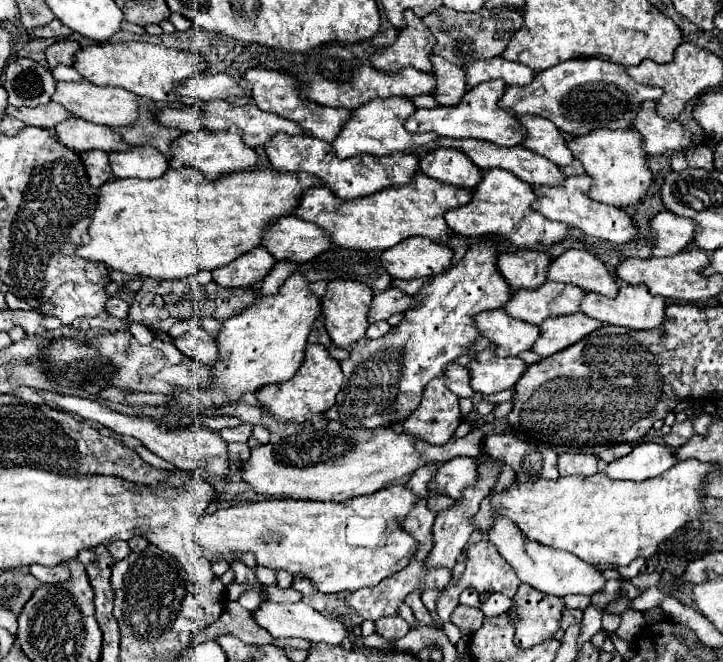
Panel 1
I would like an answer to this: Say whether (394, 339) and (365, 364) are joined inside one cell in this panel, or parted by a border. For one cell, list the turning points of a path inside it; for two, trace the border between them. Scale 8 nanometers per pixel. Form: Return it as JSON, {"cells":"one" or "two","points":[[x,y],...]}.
{"cells":"one","points":[[381,354]]}

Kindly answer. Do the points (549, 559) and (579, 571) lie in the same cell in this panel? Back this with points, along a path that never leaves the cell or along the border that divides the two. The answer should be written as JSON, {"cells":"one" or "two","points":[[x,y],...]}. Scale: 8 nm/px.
{"cells":"one","points":[[566,561]]}

